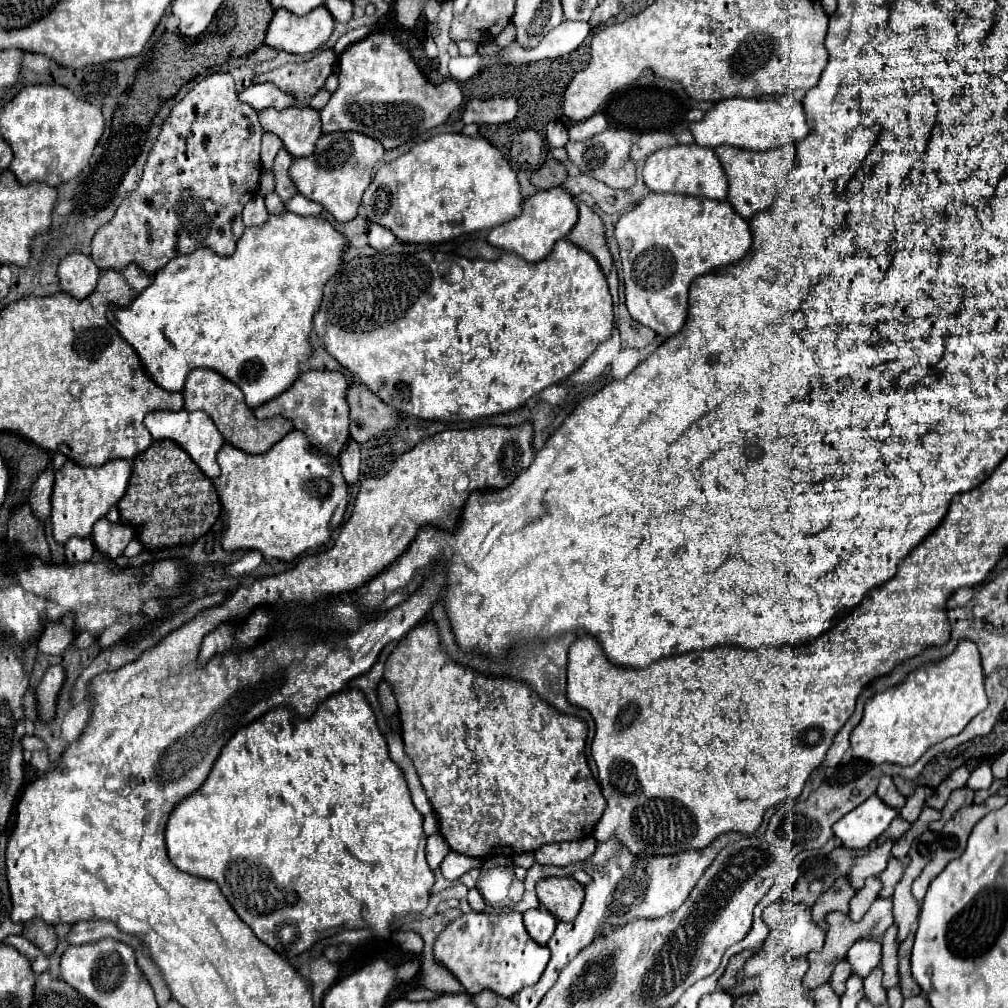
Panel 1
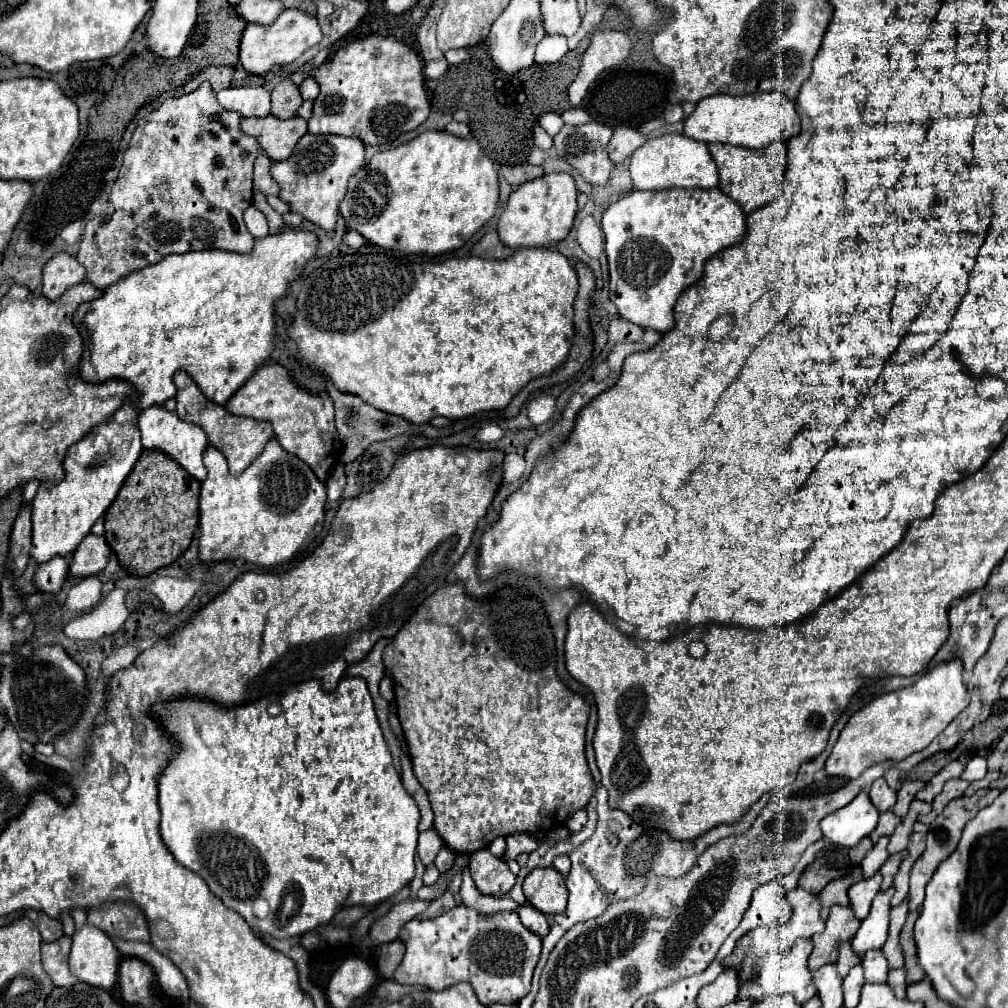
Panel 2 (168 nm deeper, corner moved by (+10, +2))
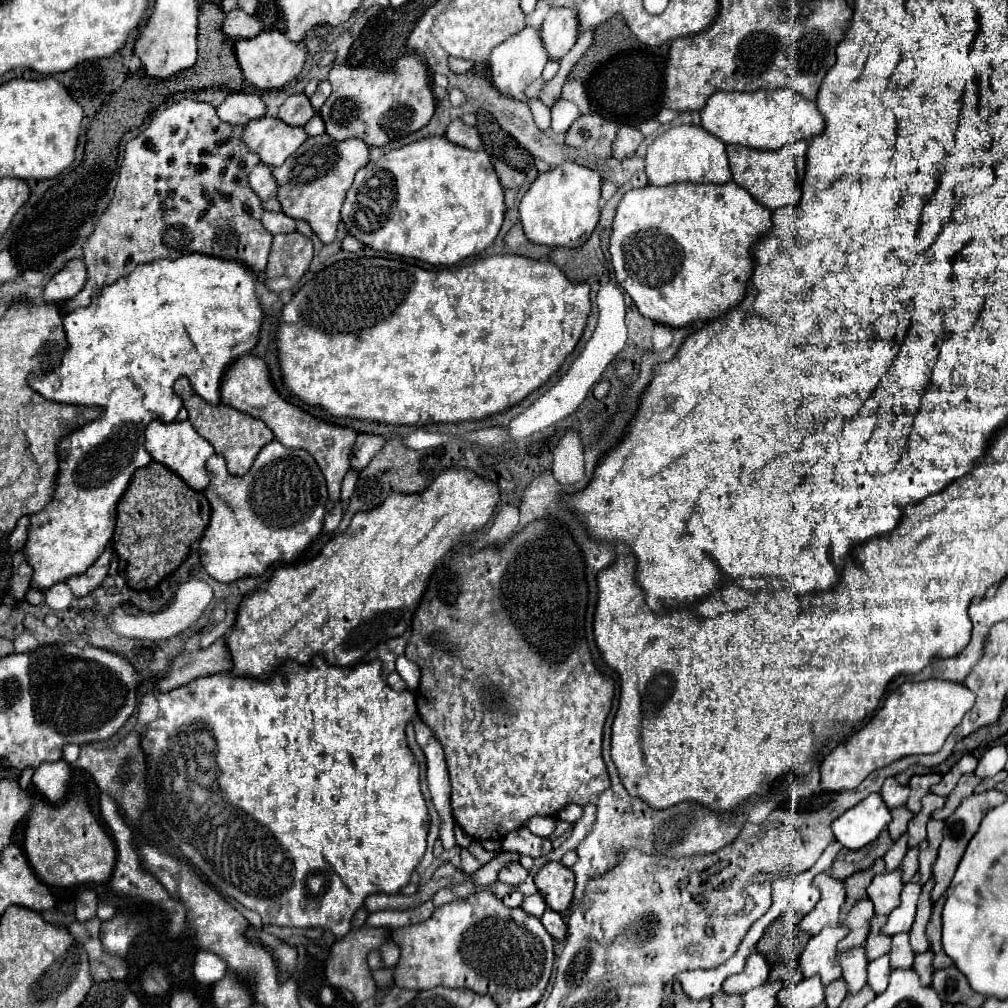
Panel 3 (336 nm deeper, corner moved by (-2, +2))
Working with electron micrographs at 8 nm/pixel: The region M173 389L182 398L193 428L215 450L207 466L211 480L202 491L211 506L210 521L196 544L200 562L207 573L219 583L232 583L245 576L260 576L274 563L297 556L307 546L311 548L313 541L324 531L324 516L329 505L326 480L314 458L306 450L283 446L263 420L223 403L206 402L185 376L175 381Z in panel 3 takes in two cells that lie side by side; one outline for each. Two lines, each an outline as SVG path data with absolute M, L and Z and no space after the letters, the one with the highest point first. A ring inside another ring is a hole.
M181 376L175 381L173 389L182 398L184 408L189 413L189 422L193 428L213 445L216 454L224 456L230 474L235 474L235 476L247 474L262 448L276 440L275 434L263 420L240 412L240 410L235 410L235 408L223 403L214 405L206 402L203 397L195 392L191 381L185 376Z
M275 440L259 452L251 470L244 476L230 474L224 456L213 454L208 460L211 480L204 492L211 506L210 521L196 547L203 568L219 583L232 583L238 578L260 576L274 563L287 561L305 548L324 531L324 516L328 508L326 480L315 460L303 449L290 449Z

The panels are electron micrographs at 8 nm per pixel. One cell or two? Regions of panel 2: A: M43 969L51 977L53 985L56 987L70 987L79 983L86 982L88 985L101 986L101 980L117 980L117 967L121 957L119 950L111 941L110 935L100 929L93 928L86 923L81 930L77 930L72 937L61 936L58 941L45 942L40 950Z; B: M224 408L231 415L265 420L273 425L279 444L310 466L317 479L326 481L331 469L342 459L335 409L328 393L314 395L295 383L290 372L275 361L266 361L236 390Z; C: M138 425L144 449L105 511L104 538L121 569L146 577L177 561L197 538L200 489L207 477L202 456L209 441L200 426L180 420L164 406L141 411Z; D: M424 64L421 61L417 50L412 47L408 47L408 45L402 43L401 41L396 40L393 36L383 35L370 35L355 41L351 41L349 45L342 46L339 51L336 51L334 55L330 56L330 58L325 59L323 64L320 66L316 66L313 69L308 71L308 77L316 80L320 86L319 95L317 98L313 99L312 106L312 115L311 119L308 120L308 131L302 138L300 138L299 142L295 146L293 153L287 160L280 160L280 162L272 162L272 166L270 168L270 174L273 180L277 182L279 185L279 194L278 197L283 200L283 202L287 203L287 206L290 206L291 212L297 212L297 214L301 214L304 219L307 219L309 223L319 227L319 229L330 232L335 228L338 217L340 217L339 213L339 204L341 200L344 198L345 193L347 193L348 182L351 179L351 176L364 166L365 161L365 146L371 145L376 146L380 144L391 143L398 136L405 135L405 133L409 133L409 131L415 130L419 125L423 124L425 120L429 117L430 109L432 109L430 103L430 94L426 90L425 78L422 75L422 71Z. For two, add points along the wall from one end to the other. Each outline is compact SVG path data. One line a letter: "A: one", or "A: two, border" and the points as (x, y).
A: two, border (72, 937), (68, 965), (70, 970), (80, 980)
B: one
C: two, border (144, 449), (156, 449), (165, 453), (200, 483)
D: two, border (307, 131), (314, 134), (339, 134), (357, 137), (365, 145)

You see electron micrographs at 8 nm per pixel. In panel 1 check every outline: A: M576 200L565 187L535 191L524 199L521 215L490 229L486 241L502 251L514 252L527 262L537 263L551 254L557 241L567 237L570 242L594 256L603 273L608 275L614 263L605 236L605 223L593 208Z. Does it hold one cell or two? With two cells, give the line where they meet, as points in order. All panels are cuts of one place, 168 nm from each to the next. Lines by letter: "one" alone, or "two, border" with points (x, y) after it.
A: two, border (578, 202), (576, 222), (567, 236)

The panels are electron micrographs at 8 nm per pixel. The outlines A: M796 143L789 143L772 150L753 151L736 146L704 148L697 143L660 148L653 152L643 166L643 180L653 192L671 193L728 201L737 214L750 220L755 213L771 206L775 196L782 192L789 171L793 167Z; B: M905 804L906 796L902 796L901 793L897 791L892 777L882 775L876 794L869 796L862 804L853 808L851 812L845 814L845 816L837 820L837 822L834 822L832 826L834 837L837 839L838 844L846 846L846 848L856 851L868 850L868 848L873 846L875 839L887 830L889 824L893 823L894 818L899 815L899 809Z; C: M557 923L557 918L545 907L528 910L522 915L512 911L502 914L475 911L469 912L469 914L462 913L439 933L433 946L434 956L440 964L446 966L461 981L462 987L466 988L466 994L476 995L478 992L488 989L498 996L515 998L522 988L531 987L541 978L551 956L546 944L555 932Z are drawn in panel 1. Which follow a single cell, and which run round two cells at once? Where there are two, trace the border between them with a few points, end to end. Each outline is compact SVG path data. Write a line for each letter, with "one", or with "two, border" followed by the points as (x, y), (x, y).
A: two, border (714, 149), (713, 151), (726, 177), (727, 200)
B: two, border (876, 793), (880, 799), (898, 810)
C: two, border (522, 915), (523, 925), (528, 935), (536, 943), (545, 945)

